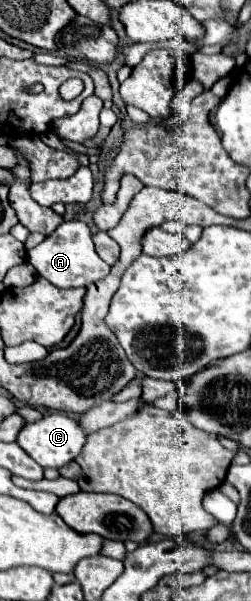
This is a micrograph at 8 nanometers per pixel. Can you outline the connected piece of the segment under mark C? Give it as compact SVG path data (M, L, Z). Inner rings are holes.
M49 413L43 415L39 421L25 423L17 435L17 445L21 445L21 449L27 451L41 467L61 469L63 465L73 461L75 455L79 455L85 445L85 433L83 429L79 429L79 423L65 413Z

